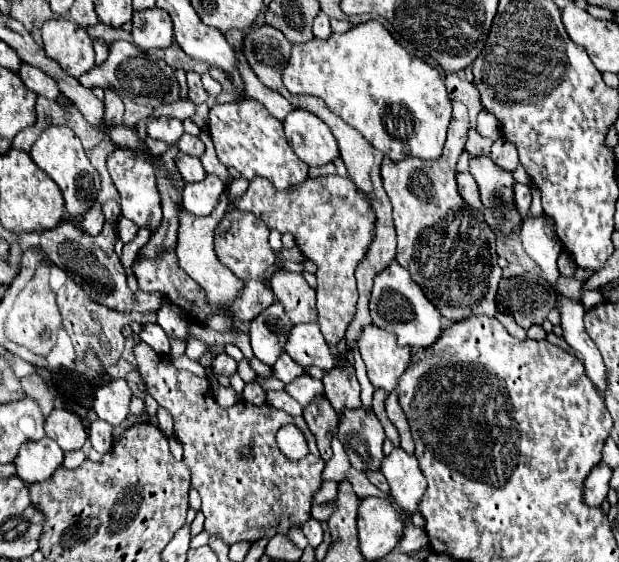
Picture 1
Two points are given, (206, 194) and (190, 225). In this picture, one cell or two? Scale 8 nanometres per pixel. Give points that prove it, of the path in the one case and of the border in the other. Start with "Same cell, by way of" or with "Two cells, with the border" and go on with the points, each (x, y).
Two cells, with the border (182, 207), (187, 212), (198, 214), (200, 217), (208, 216), (212, 214), (212, 211), (220, 202), (220, 197), (226, 190), (226, 187)

